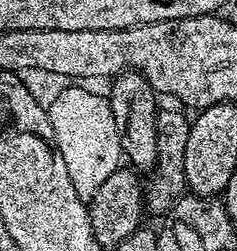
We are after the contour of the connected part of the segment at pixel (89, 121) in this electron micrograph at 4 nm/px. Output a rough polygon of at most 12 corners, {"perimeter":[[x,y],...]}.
{"perimeter":[[82,84],[48,102],[54,145],[89,200],[123,165],[110,99]]}

